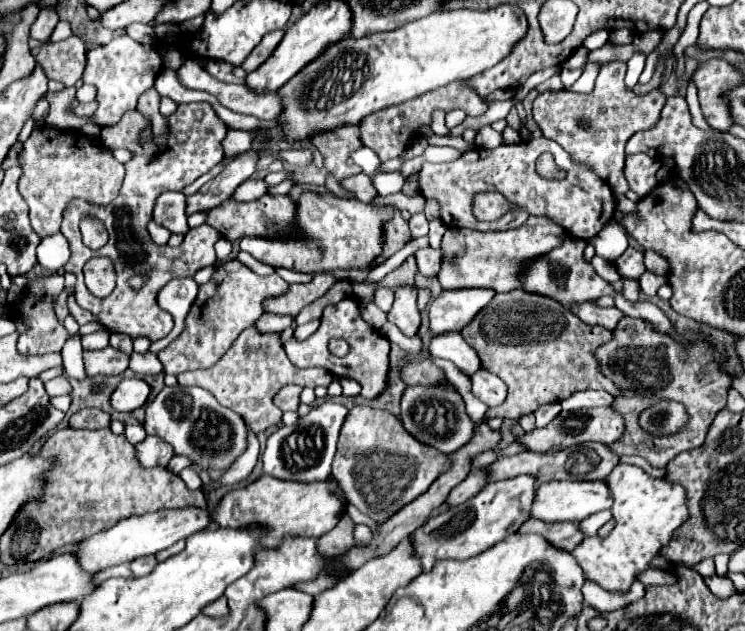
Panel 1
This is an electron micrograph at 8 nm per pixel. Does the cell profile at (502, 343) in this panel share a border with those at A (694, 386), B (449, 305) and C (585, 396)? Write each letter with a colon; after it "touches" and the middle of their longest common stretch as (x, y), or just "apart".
A: touches (598, 366)
B: touches (478, 311)
C: touches (587, 389)

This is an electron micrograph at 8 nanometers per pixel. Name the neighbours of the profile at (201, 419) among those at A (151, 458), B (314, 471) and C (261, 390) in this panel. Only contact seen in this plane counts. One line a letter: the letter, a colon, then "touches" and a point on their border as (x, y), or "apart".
A: touches (164, 441)
B: apart
C: touches (218, 401)

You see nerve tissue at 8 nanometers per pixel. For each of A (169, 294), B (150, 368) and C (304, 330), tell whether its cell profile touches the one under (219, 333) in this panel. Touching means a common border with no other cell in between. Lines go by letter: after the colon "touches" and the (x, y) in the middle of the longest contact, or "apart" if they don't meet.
A: touches (183, 324)
B: touches (160, 363)
C: apart

